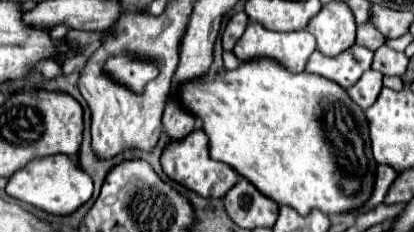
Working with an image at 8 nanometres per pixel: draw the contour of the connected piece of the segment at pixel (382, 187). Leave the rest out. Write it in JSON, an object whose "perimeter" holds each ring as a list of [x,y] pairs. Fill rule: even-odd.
{"perimeter":[[[378,166],[376,188],[374,188],[372,198],[368,200],[368,204],[366,204],[362,210],[358,210],[358,212],[350,212],[350,214],[358,216],[358,214],[362,214],[362,212],[366,212],[366,210],[370,210],[370,208],[374,208],[374,206],[378,206],[378,204],[384,200],[386,192],[388,192],[388,188],[392,186],[392,182],[396,180],[396,176],[398,176],[398,172],[396,172],[396,170],[390,170],[390,166]]]}

